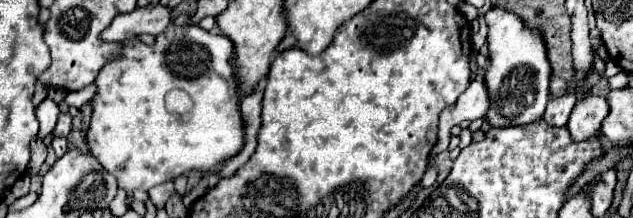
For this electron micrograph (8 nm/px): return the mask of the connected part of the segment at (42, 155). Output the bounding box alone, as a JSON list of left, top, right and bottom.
[28,137,47,176]

